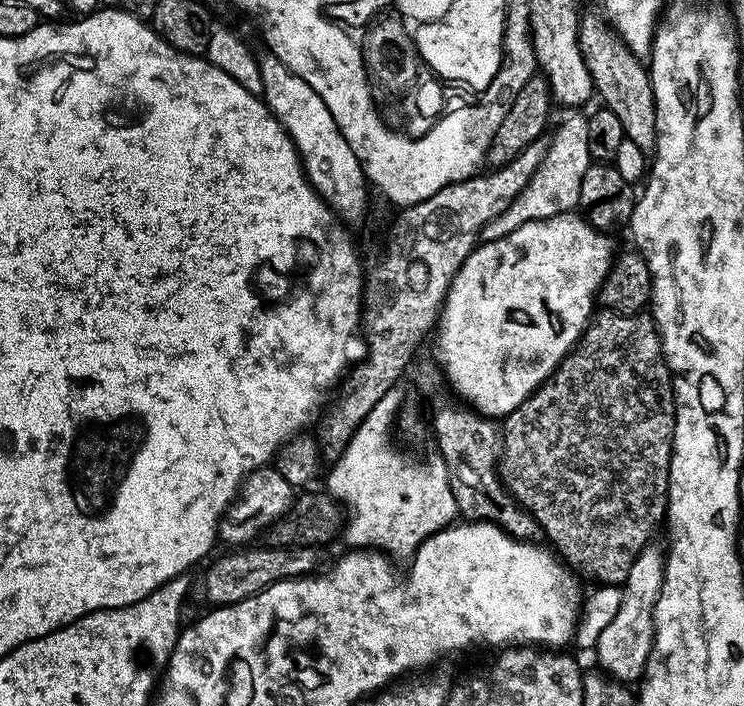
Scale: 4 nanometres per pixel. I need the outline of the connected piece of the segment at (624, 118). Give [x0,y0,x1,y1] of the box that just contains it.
[579,11,657,160]

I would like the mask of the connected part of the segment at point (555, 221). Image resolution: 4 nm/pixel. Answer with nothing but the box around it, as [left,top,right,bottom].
[434,211,614,418]

